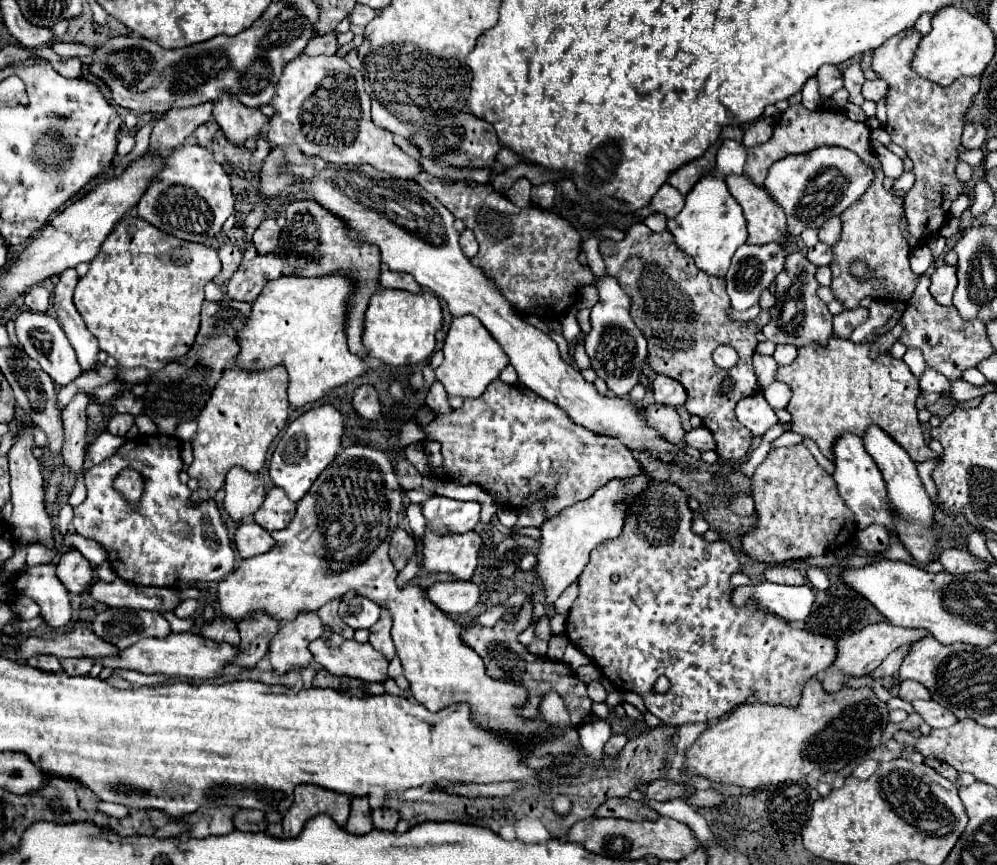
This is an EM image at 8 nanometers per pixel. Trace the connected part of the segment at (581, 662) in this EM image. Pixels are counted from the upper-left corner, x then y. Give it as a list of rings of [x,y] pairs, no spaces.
[[[569,644],[567,646],[567,650],[565,650],[565,656],[563,656],[563,662],[571,668],[571,670],[577,670],[579,666],[585,666],[585,664],[589,664],[591,660],[577,648],[577,646],[573,646],[573,644]]]

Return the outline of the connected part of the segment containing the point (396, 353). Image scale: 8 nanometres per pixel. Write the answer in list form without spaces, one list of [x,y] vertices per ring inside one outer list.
[[[379,288],[365,310],[363,320],[363,346],[369,350],[369,356],[379,358],[389,366],[403,366],[403,364],[419,364],[425,362],[435,350],[435,332],[443,326],[443,314],[439,306],[439,298],[431,290],[423,292],[405,292],[405,290],[385,290]]]

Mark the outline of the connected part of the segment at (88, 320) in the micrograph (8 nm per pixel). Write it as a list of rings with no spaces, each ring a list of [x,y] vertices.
[[[125,216],[103,242],[103,248],[91,262],[87,276],[79,280],[73,304],[103,352],[113,356],[121,366],[141,366],[155,372],[165,366],[161,362],[179,360],[193,346],[201,322],[203,288],[219,274],[219,270],[221,262],[213,248],[205,244],[187,244],[185,240],[167,236],[153,228],[143,218]]]

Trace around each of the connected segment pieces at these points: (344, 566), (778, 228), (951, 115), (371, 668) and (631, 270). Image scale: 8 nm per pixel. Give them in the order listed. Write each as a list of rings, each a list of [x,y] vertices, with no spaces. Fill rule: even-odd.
[[[369,446],[343,448],[341,454],[333,460],[333,464],[329,464],[329,468],[325,468],[319,480],[315,480],[311,492],[307,492],[307,496],[303,496],[303,500],[297,502],[297,514],[291,520],[291,524],[271,534],[275,540],[271,552],[241,560],[235,572],[227,576],[227,580],[219,582],[217,604],[221,618],[241,622],[243,618],[253,618],[255,612],[265,612],[275,620],[291,622],[295,620],[295,616],[299,616],[299,612],[317,612],[329,600],[339,598],[345,592],[353,590],[359,596],[365,596],[389,608],[393,616],[391,636],[403,666],[403,674],[411,686],[413,698],[419,704],[423,704],[429,712],[439,712],[453,702],[467,702],[471,706],[471,720],[475,720],[475,724],[487,728],[489,732],[495,732],[499,736],[511,736],[515,746],[523,750],[525,760],[547,756],[559,758],[575,754],[575,748],[579,746],[579,732],[571,724],[569,710],[557,692],[547,692],[543,696],[543,700],[539,702],[537,718],[521,716],[517,710],[523,708],[529,698],[527,690],[513,682],[489,678],[483,670],[483,660],[459,638],[463,628],[449,620],[439,608],[435,608],[427,600],[427,594],[423,596],[421,586],[407,584],[405,588],[397,588],[395,582],[397,570],[391,564],[387,550],[389,540],[401,518],[399,510],[401,510],[401,486],[397,484],[391,458],[385,452]]]
[[[727,176],[727,188],[731,196],[743,208],[747,220],[747,244],[769,244],[777,242],[787,246],[791,236],[787,232],[783,210],[771,200],[765,188],[757,188],[745,176]]]
[[[915,30],[901,32],[875,50],[873,70],[879,78],[889,84],[889,102],[887,102],[887,124],[891,140],[899,144],[907,156],[913,160],[913,172],[917,176],[913,190],[905,194],[905,216],[909,224],[909,234],[915,240],[927,240],[937,234],[947,222],[949,208],[953,200],[965,194],[967,184],[955,176],[957,148],[961,146],[963,134],[963,112],[971,106],[973,96],[979,92],[979,78],[963,76],[951,86],[941,88],[911,70],[911,60],[915,48],[921,40],[921,34]]]
[[[315,640],[309,646],[315,662],[335,676],[351,676],[363,682],[383,682],[387,660],[371,644],[345,640],[341,646],[331,646],[327,640]]]
[[[633,224],[621,242],[603,240],[599,244],[599,252],[605,260],[607,274],[613,276],[619,282],[619,286],[627,292],[627,296],[633,300],[631,316],[649,342],[649,358],[647,358],[649,366],[657,374],[663,374],[663,376],[669,376],[669,378],[675,378],[677,382],[681,382],[681,386],[687,392],[685,410],[691,416],[699,416],[703,420],[703,426],[713,432],[713,436],[717,440],[719,458],[741,460],[749,452],[753,434],[739,424],[733,408],[741,398],[747,398],[747,396],[753,396],[759,392],[759,382],[755,380],[751,356],[757,346],[755,334],[769,322],[769,312],[763,310],[757,316],[757,320],[753,320],[753,322],[731,322],[725,314],[725,310],[731,306],[729,296],[725,292],[725,278],[713,278],[713,276],[707,276],[705,272],[701,272],[695,266],[695,262],[691,260],[691,256],[687,256],[683,250],[679,250],[677,244],[667,238],[667,234],[665,236],[653,234],[645,224]],[[721,344],[729,344],[739,352],[739,362],[733,368],[729,368],[727,372],[723,368],[717,368],[717,364],[711,358],[713,350]],[[725,378],[733,378],[735,386],[727,396],[721,396],[717,392],[717,384],[723,382]]]

